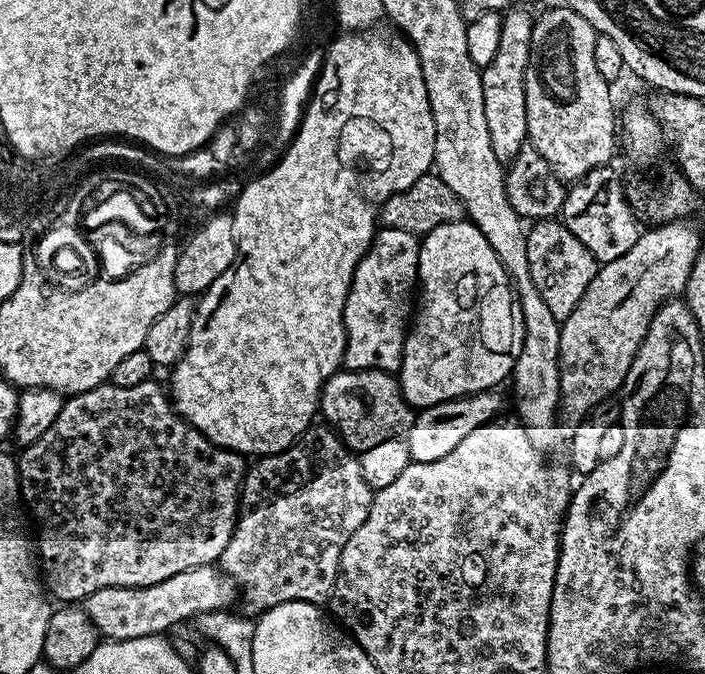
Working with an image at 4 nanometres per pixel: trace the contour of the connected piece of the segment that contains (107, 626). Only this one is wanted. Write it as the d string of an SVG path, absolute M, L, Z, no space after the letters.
M203 564L201 568L191 568L182 574L174 574L174 578L166 578L166 582L158 582L154 586L145 588L107 588L106 590L94 590L82 601L82 607L88 621L99 631L101 637L110 640L129 640L130 638L142 638L143 636L159 636L167 633L167 628L180 624L183 620L191 621L196 616L206 611L216 609L231 609L232 599L238 596L236 583L231 580L219 567Z

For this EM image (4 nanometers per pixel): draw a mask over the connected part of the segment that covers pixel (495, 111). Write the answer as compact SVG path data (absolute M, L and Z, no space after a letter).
M513 6L503 13L502 16L502 39L498 42L498 54L494 54L494 62L490 62L490 66L482 69L480 77L482 78L482 102L486 106L486 130L490 130L490 146L494 146L494 154L498 154L498 158L502 162L510 162L518 154L518 150L522 150L522 146L529 143L528 127L526 126L526 66L530 62L530 34L532 33L533 13L528 13L526 9Z

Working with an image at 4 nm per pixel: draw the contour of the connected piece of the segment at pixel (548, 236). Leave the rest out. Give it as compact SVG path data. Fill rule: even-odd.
M559 219L537 220L527 229L527 234L530 278L538 286L538 294L542 294L542 302L546 302L550 314L562 322L576 309L582 294L586 294L596 276L598 261Z

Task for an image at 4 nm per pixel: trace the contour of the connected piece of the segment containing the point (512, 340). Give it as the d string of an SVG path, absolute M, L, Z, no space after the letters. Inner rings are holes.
M467 218L458 221L450 221L445 224L434 226L432 230L425 233L420 240L420 275L418 277L418 307L414 312L414 319L404 338L404 357L400 363L398 379L400 390L404 393L405 400L413 409L423 410L441 404L447 400L457 400L460 396L470 396L474 392L487 392L495 389L509 379L512 368L516 365L518 354L522 350L522 338L524 337L524 323L522 322L522 310L519 299L514 291L514 285L508 279L508 272L502 266L502 262L494 254L490 242L478 230L478 226Z

